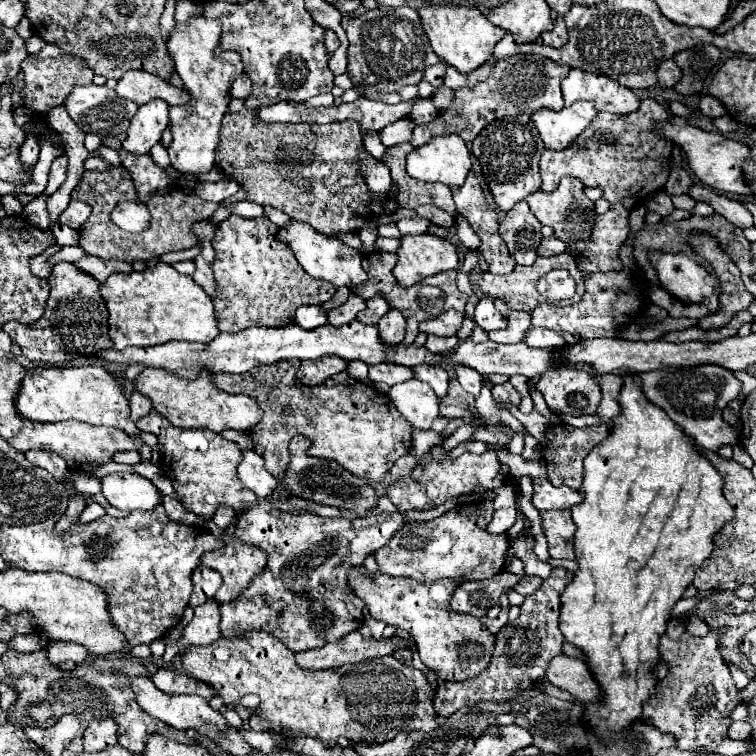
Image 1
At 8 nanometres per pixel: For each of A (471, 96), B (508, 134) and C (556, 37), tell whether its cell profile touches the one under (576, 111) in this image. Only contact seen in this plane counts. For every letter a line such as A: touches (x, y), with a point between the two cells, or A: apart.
A: touches (547, 107)
B: touches (536, 132)
C: apart

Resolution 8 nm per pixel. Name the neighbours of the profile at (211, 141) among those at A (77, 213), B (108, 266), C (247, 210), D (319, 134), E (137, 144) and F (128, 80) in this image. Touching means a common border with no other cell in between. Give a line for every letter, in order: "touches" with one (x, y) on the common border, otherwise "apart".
A: apart
B: apart
C: apart
D: touches (219, 137)
E: touches (168, 117)
F: touches (184, 103)

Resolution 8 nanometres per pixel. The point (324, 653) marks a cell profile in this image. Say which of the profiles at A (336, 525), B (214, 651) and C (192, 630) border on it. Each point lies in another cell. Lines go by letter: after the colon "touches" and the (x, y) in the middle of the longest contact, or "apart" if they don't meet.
A: touches (327, 643)
B: touches (339, 666)
C: apart

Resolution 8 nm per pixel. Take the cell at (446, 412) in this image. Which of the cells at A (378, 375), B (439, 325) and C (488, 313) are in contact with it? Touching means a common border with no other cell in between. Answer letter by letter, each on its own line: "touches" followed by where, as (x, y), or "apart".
A: apart
B: apart
C: apart

